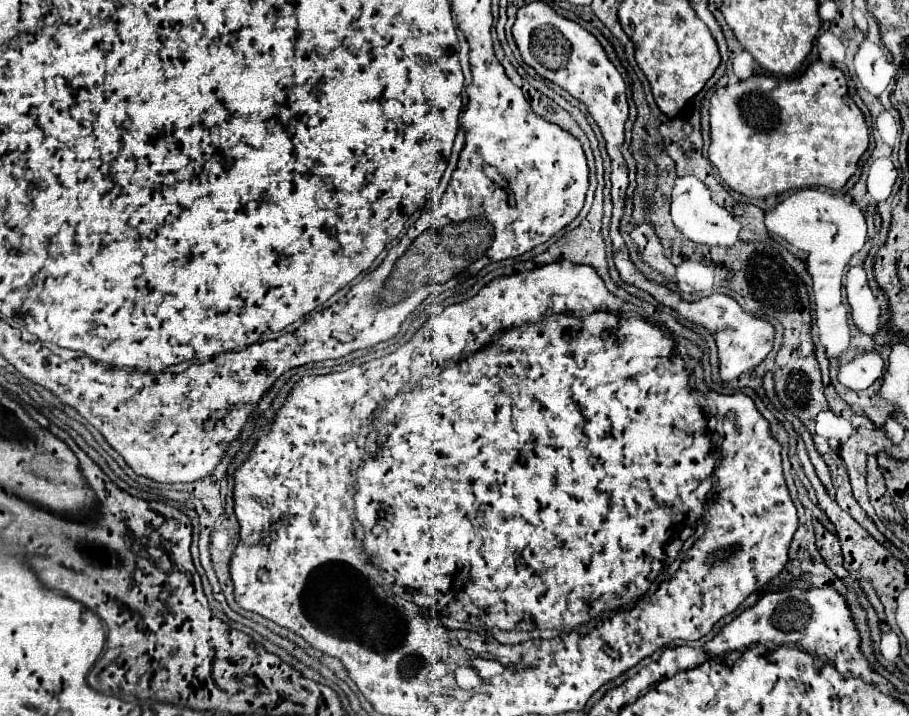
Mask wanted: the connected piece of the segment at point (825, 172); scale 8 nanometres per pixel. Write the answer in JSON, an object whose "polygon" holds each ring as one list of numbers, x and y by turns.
{"polygon":[[821,60,807,66,801,76,779,78,755,74,733,86,719,88,711,96,711,146,709,160,717,166,719,176,735,192,749,198,767,198,785,190,831,188,841,190,855,174,857,162,869,146,869,128,865,116,847,92,847,80,835,66]]}

